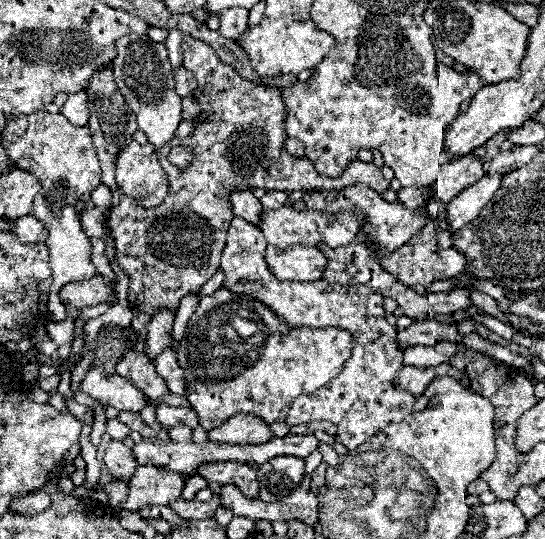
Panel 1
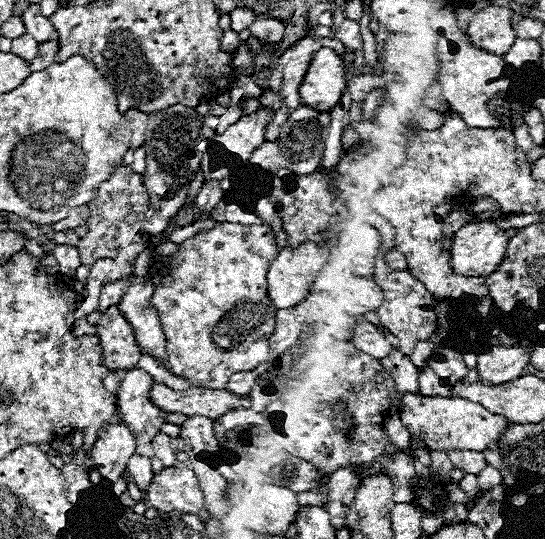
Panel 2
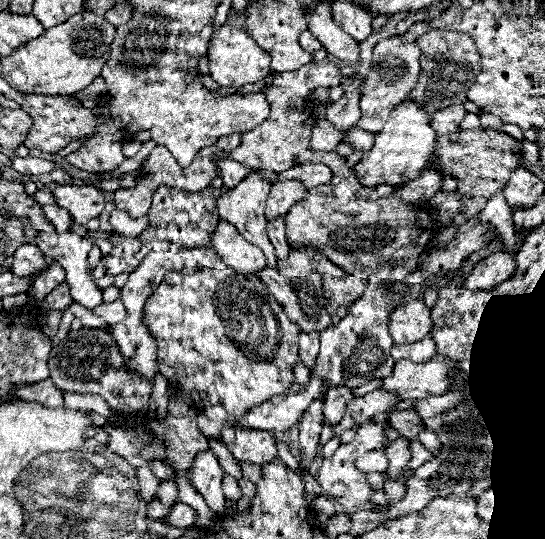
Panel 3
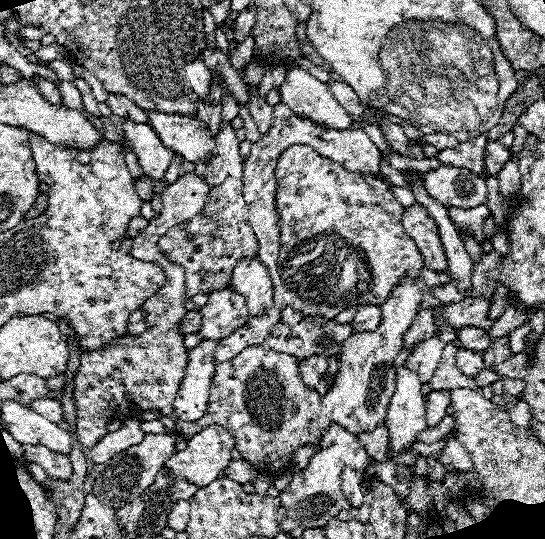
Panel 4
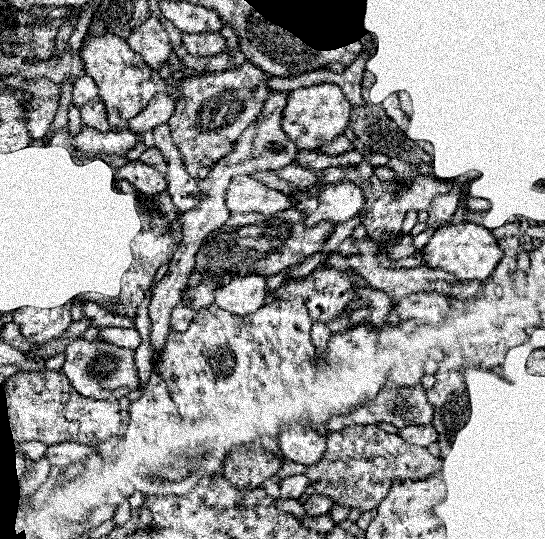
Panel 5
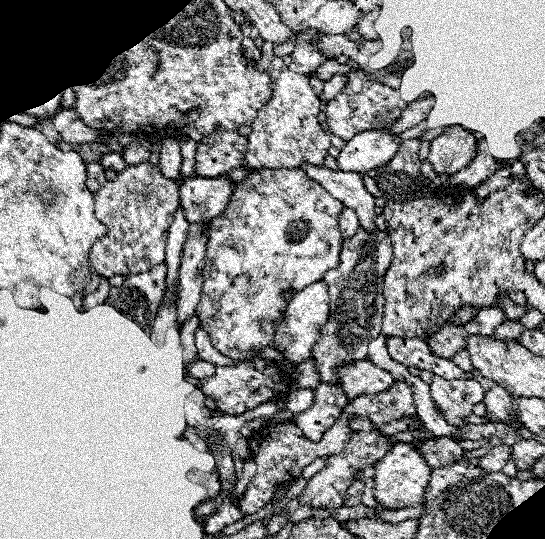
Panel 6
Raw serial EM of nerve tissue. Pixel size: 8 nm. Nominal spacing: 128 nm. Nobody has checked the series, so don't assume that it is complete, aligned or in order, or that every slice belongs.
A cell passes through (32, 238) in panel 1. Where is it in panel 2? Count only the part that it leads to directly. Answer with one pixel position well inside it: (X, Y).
(315, 529)

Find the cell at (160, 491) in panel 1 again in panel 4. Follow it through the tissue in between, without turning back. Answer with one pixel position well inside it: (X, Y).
(472, 310)

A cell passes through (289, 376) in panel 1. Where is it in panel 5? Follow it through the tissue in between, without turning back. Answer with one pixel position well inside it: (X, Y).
(226, 365)

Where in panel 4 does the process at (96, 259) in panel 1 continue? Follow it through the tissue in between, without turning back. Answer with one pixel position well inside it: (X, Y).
(515, 366)

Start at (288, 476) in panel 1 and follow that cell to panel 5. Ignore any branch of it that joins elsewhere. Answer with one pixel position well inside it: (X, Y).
(294, 488)

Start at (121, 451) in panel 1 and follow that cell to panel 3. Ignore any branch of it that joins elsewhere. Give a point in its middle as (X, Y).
(373, 461)

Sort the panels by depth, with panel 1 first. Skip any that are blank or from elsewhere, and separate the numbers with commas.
1, 4, 3, 2, 6, 5

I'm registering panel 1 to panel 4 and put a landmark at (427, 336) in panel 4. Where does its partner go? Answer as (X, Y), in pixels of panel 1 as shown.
(145, 410)

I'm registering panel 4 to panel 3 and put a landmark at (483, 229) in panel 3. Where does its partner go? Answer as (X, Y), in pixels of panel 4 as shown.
(286, 521)

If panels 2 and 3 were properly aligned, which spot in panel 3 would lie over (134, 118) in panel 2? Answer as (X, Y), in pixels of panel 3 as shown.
(45, 398)

